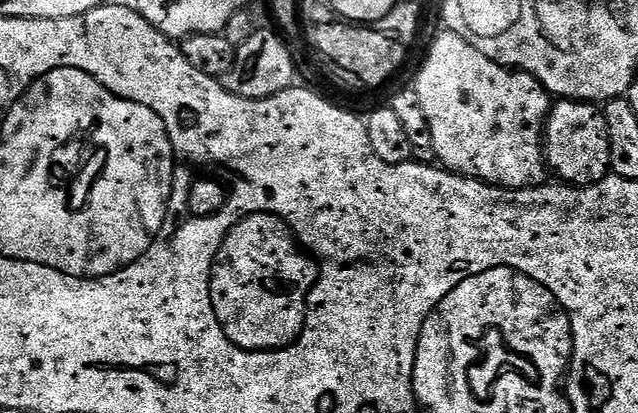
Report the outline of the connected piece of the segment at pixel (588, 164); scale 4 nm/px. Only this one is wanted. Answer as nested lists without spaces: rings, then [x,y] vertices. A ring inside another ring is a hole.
[[[555,101],[546,120],[544,153],[547,167],[555,170],[563,183],[577,188],[603,182],[611,173],[605,113],[593,102]]]

